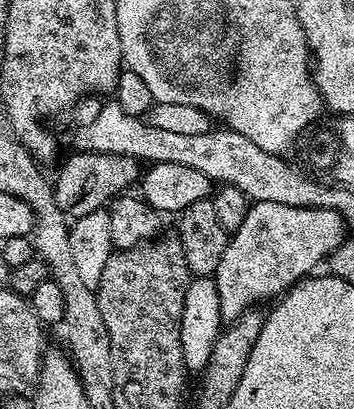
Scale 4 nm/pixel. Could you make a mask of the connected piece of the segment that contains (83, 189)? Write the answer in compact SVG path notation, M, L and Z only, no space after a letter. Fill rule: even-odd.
M90 150L73 152L58 172L57 178L52 179L55 192L55 204L70 219L87 216L87 212L95 212L108 207L118 194L128 191L129 186L142 177L143 166L140 161L123 154L100 154Z

